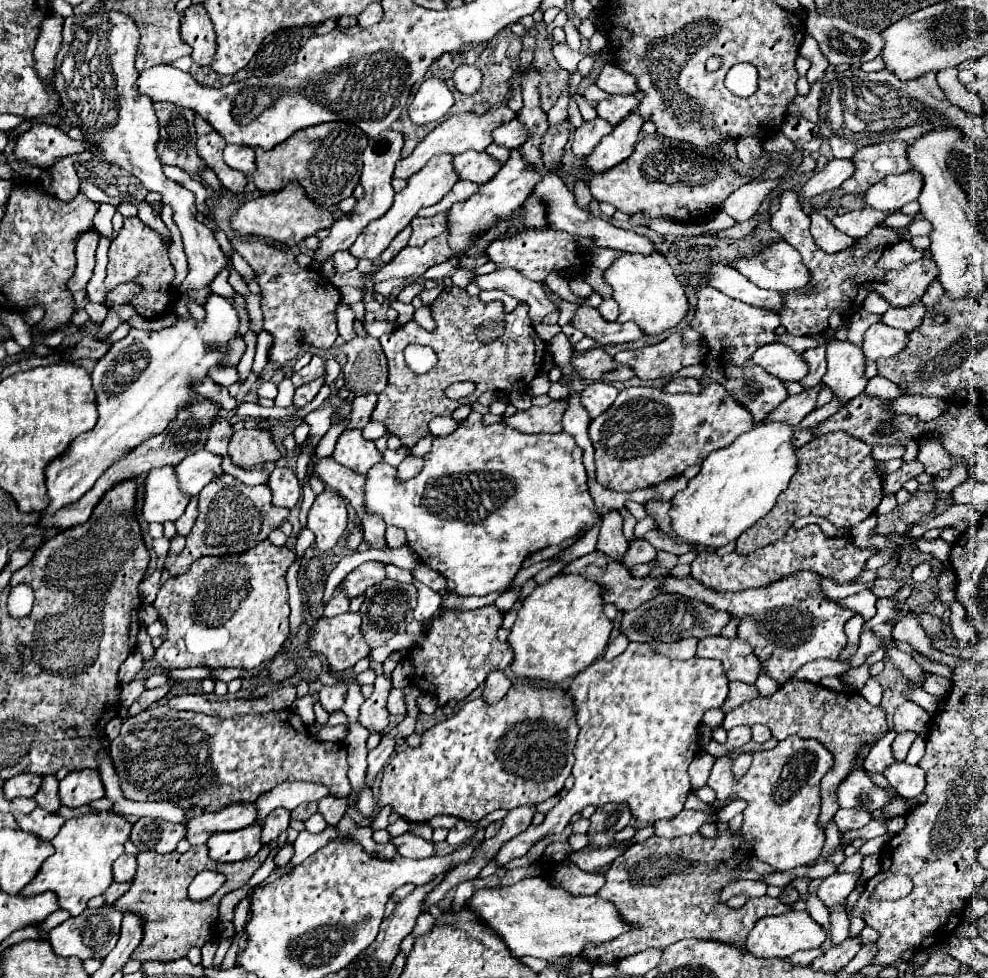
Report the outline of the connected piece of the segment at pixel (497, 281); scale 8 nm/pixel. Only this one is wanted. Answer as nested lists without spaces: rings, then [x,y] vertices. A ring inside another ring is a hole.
[[[496,269],[494,273],[478,275],[474,283],[478,283],[482,289],[502,289],[508,295],[516,297],[518,301],[528,303],[532,323],[540,323],[548,313],[560,311],[560,307],[548,297],[546,287],[542,283],[524,279],[524,275],[520,275],[518,271]]]

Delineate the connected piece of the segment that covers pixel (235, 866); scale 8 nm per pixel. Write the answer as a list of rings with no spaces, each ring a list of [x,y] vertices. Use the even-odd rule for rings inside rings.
[[[194,845],[186,853],[176,853],[176,851],[166,853],[166,855],[152,853],[152,851],[138,853],[136,855],[136,859],[138,859],[136,879],[134,879],[130,891],[114,903],[114,907],[120,907],[124,913],[134,911],[134,913],[142,915],[142,919],[144,919],[144,939],[134,949],[132,959],[138,959],[138,961],[154,961],[154,959],[156,961],[176,961],[176,959],[186,957],[190,947],[202,947],[208,941],[218,939],[218,927],[214,925],[214,921],[218,917],[220,899],[226,893],[248,885],[250,877],[266,861],[268,855],[270,855],[268,845],[264,845],[252,859],[246,859],[240,863],[212,863],[212,859],[208,859],[206,845]],[[200,871],[224,873],[226,883],[210,899],[194,903],[186,897],[186,891],[188,891],[188,885],[192,883],[192,879]]]

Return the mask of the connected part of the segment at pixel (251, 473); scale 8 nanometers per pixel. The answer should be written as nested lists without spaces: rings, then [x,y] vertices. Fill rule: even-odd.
[[[229,456],[223,457],[222,469],[226,474],[230,474],[243,483],[251,486],[267,484],[269,478],[269,473],[265,470],[245,470],[235,466]]]

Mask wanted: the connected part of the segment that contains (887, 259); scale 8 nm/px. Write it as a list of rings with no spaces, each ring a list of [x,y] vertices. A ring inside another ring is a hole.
[[[900,241],[884,251],[884,257],[878,261],[878,267],[880,269],[900,269],[922,257],[924,257],[924,251],[914,249],[908,241]]]

